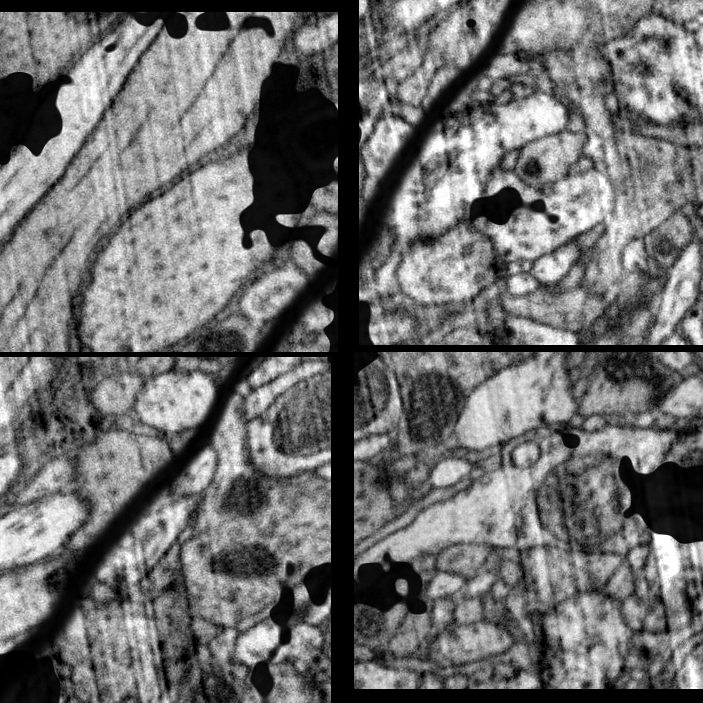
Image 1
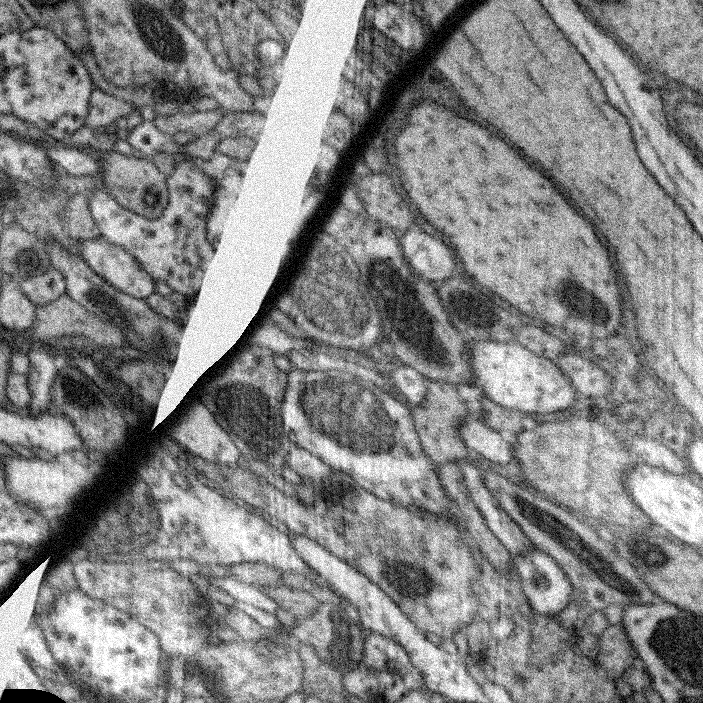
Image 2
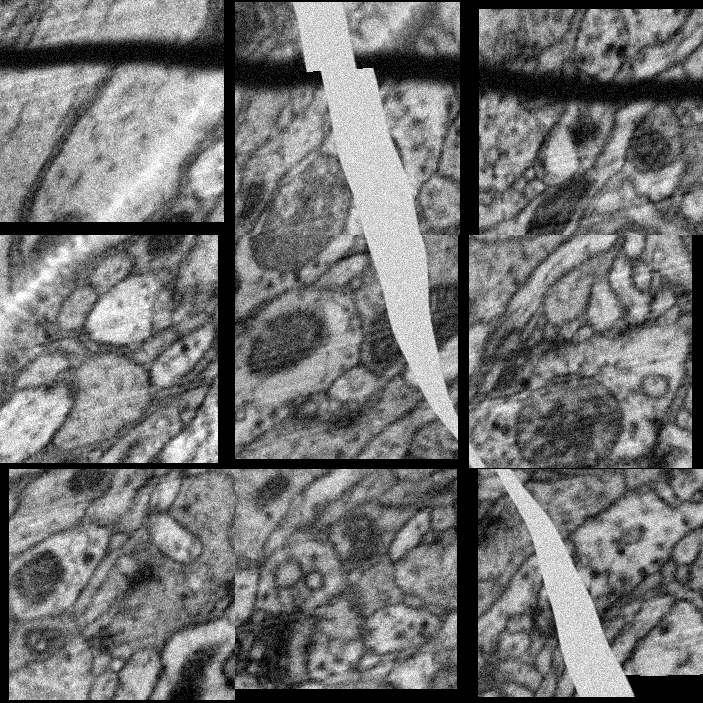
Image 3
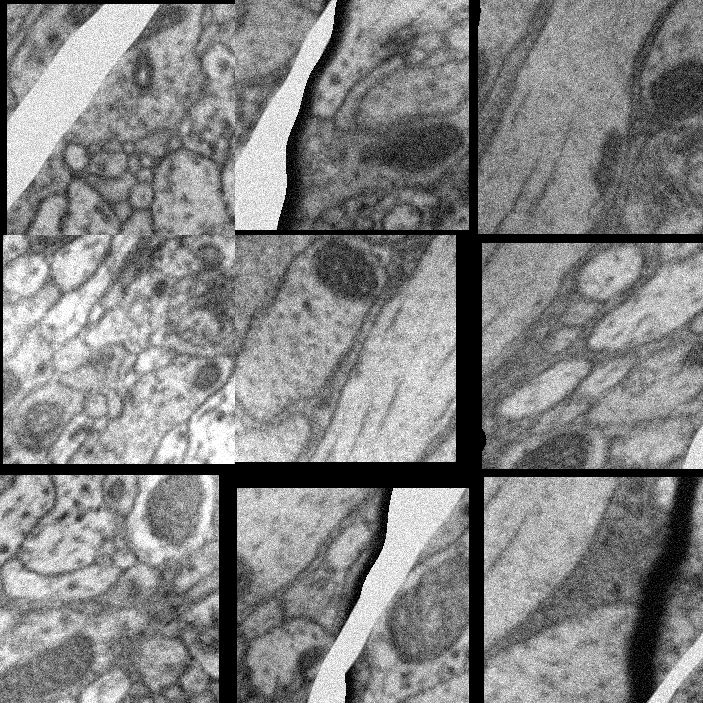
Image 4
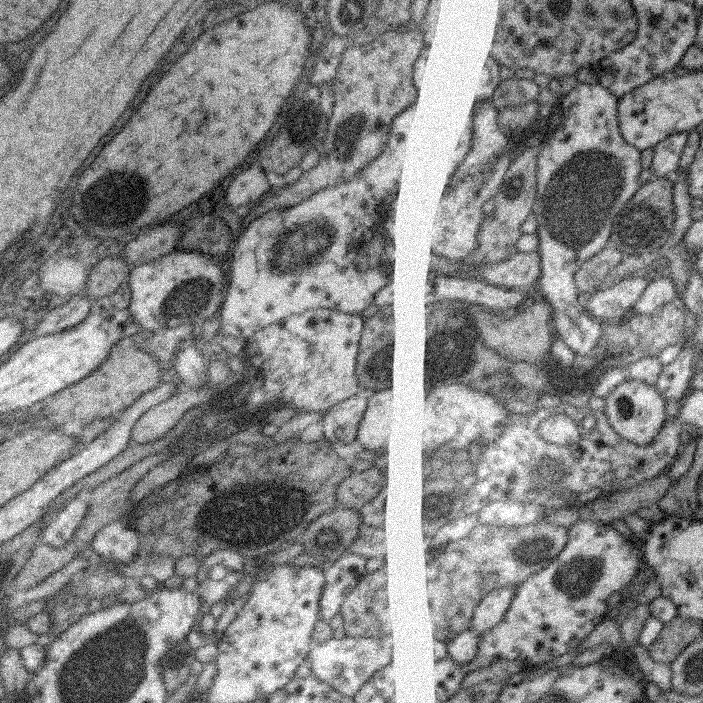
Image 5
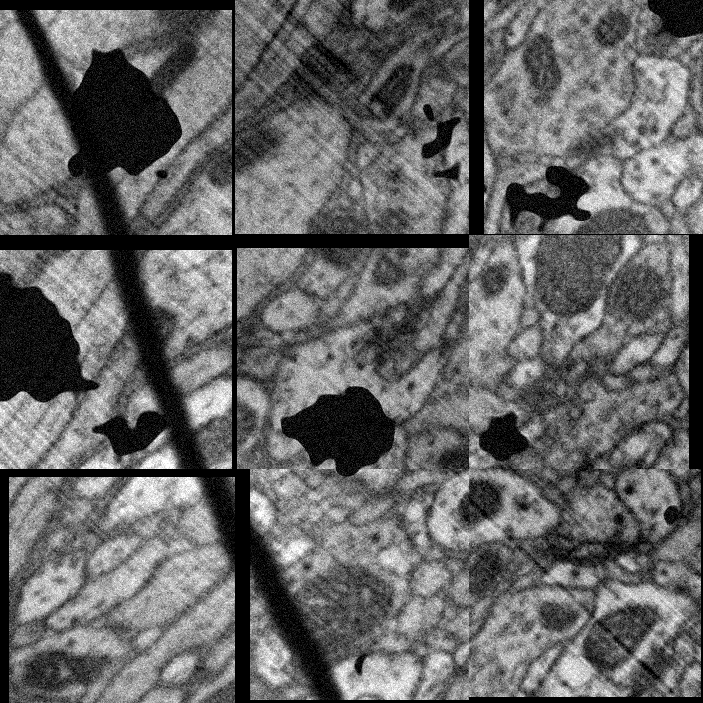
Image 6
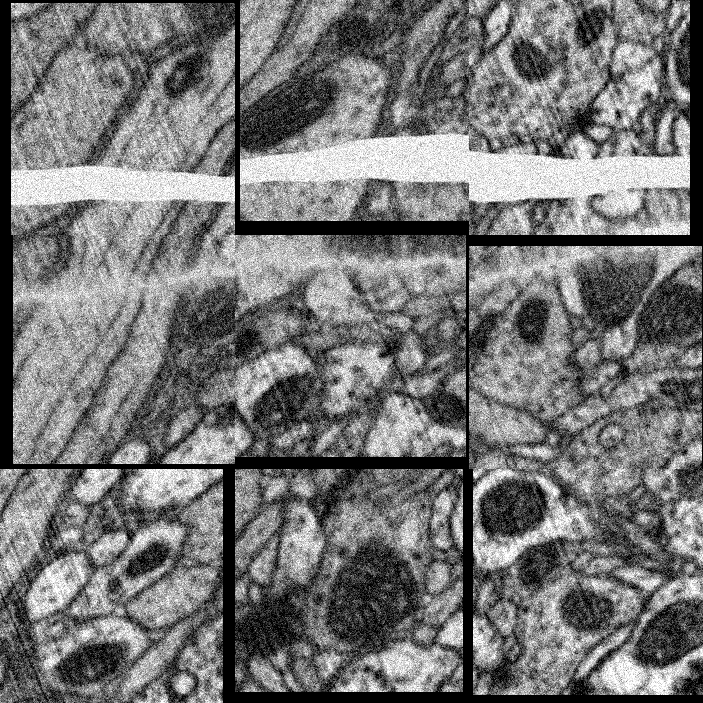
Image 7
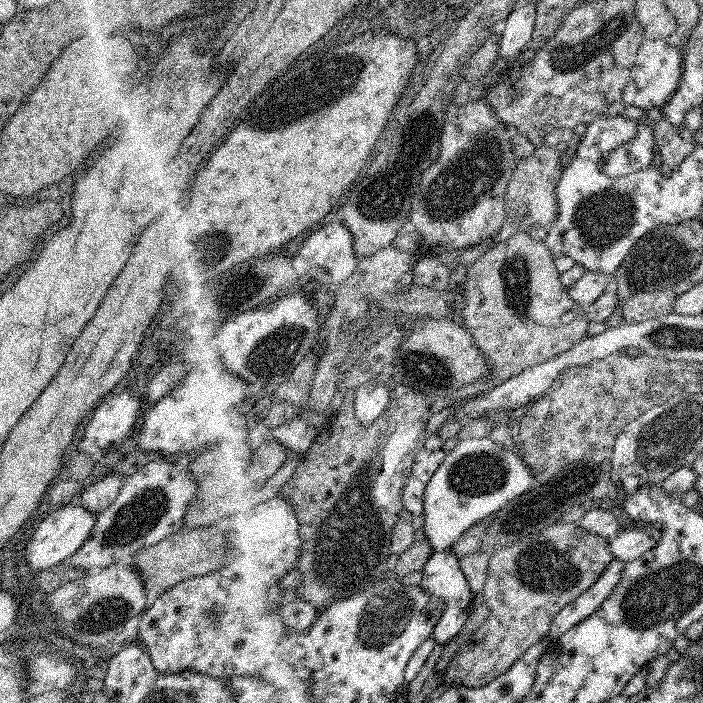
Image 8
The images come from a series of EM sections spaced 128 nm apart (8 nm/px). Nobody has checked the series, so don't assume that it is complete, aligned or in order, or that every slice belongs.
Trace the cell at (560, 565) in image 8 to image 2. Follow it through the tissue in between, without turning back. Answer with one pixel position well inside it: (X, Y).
(156, 597)

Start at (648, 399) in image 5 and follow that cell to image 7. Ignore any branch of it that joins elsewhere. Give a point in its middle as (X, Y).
(688, 621)

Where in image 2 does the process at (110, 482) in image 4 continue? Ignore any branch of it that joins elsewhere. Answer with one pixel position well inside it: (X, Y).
(138, 187)

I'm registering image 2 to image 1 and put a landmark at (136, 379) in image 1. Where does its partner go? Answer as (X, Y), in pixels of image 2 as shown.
(577, 366)

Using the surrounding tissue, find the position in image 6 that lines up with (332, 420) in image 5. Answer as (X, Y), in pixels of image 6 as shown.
(401, 516)

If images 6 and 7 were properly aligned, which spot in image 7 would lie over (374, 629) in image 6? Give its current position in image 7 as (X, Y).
(402, 628)

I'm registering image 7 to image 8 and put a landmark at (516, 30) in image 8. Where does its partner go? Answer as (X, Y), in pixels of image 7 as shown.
(489, 45)

